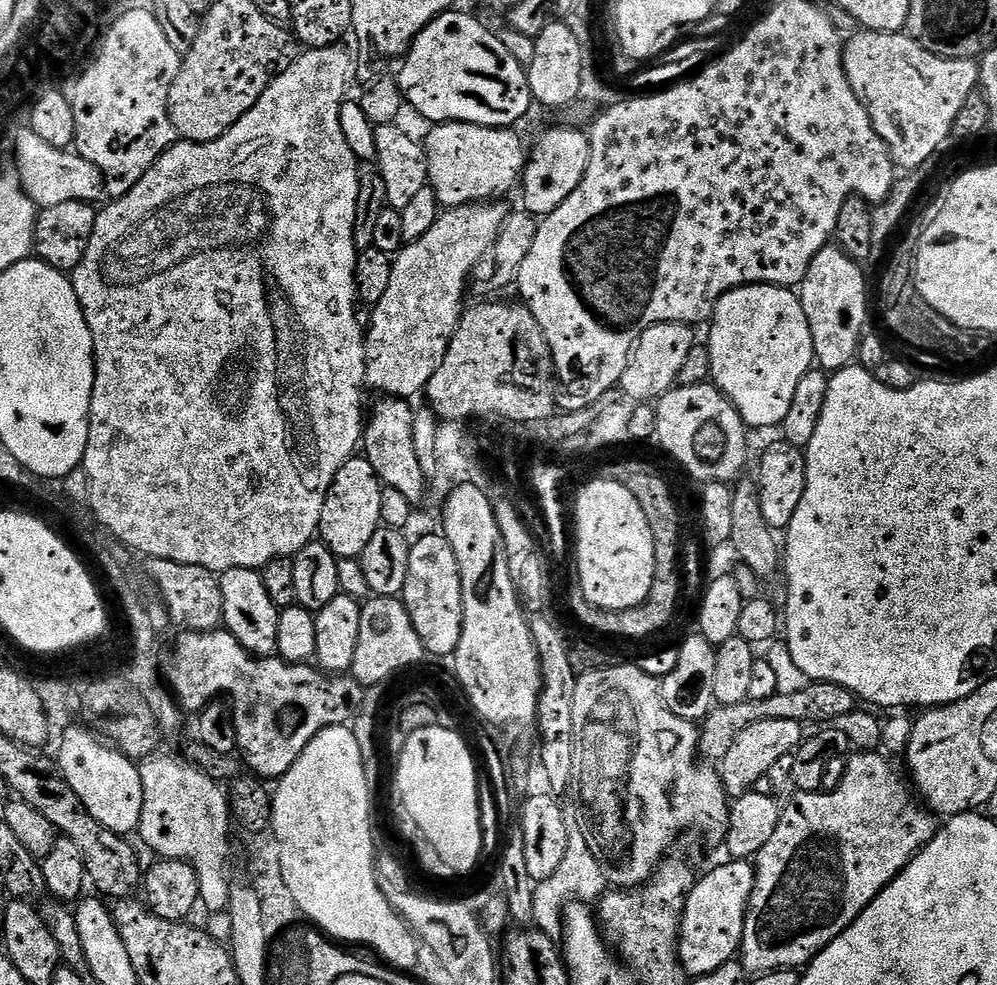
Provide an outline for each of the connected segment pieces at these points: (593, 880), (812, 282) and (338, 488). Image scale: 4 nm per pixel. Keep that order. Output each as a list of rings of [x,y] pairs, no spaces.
[[[565,811],[566,818],[566,858],[562,858],[562,866],[550,874],[550,878],[539,881],[533,894],[533,925],[545,932],[552,941],[559,941],[564,934],[564,910],[573,902],[596,902],[609,887],[606,874],[590,854],[590,846],[586,846],[586,838],[582,838],[582,830],[578,826],[575,811]]]
[[[829,246],[818,250],[814,262],[810,262],[810,270],[806,270],[806,278],[798,285],[802,310],[806,310],[806,318],[810,322],[810,334],[816,351],[815,363],[829,374],[840,372],[857,359],[860,341],[866,332],[864,323],[868,320],[868,284],[864,281],[864,271],[840,248]]]
[[[357,454],[338,470],[330,490],[326,494],[326,502],[322,502],[322,518],[320,519],[319,539],[337,558],[358,558],[366,550],[370,538],[382,527],[382,494],[381,485],[374,466],[363,454]]]

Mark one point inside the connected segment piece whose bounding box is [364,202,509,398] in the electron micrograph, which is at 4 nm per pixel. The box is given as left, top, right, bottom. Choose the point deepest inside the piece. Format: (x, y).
(410, 330)

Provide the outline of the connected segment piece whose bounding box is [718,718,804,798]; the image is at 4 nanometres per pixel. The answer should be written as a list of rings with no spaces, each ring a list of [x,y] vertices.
[[[770,718],[766,722],[754,722],[747,730],[742,730],[734,738],[726,758],[718,761],[720,781],[724,783],[726,794],[730,798],[744,796],[753,791],[763,776],[768,776],[780,763],[787,761],[804,739],[804,725],[798,722],[786,722],[786,718]]]

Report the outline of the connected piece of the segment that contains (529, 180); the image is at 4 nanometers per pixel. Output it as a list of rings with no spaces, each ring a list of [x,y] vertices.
[[[552,128],[549,132],[544,132],[536,140],[536,145],[531,145],[530,155],[527,157],[522,173],[522,188],[524,184],[524,204],[523,211],[537,218],[543,218],[558,210],[574,190],[578,190],[578,182],[586,178],[586,168],[590,166],[590,142],[587,131],[579,132],[576,128]]]

